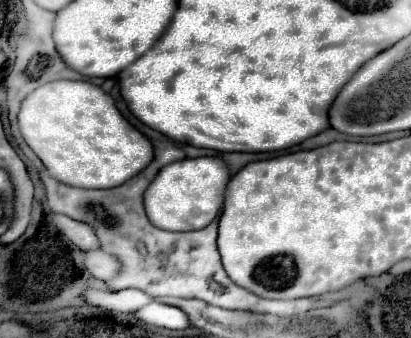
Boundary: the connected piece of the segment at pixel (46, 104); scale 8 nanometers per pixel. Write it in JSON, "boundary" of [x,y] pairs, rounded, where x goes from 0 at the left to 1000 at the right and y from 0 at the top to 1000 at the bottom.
{"boundary":[[[136,237],[88,260],[54,302],[44,373],[63,426],[107,479],[122,515],[190,556],[282,556],[341,515],[375,467],[370,420],[287,331],[277,290],[243,254],[204,237]]]}

